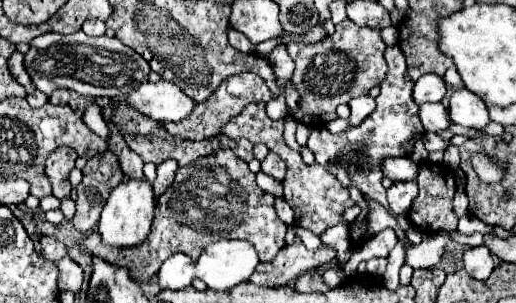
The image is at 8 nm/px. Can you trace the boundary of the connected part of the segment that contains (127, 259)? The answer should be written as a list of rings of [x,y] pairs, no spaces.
[[[219,149],[211,157],[201,157],[193,165],[179,167],[175,181],[163,193],[155,207],[149,239],[133,249],[113,249],[101,245],[101,235],[91,233],[83,245],[91,255],[105,259],[111,265],[127,267],[135,281],[149,281],[159,271],[161,263],[173,253],[185,253],[193,261],[201,251],[219,239],[247,239],[255,245],[261,261],[271,261],[281,247],[285,247],[287,225],[277,217],[273,207],[275,197],[261,191],[255,183],[255,175],[247,163],[241,161],[231,149]]]

